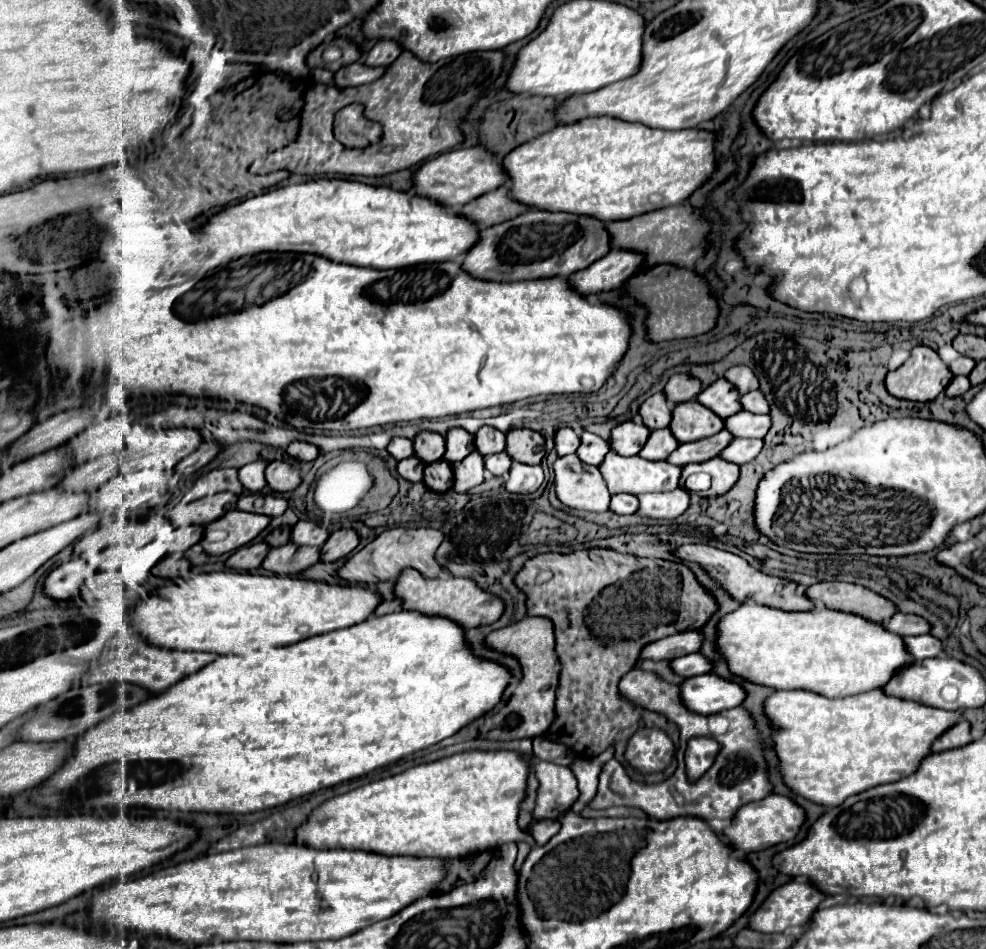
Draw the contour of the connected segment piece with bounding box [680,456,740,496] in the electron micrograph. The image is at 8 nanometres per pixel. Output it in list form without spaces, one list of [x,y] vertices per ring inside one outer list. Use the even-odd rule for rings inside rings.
[[[712,458],[704,464],[686,464],[684,470],[682,470],[682,478],[680,478],[680,488],[682,488],[682,482],[690,476],[690,474],[696,474],[696,472],[706,472],[710,474],[712,478],[712,486],[704,492],[700,492],[700,496],[720,496],[724,492],[728,492],[732,488],[732,484],[736,484],[736,480],[740,478],[740,468],[738,464],[732,464],[728,460],[722,460],[722,458]]]

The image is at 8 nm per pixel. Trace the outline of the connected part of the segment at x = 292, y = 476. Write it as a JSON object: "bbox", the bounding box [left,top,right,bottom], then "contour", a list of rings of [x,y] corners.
{"bbox":[266,460,302,492],"contour":[[[276,460],[268,464],[266,480],[274,492],[292,492],[296,490],[296,486],[300,486],[302,476],[300,476],[300,470],[292,462]]]}

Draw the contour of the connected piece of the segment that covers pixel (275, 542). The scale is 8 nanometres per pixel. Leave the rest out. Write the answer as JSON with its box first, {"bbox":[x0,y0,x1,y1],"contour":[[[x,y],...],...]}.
{"bbox":[266,526,292,548],"contour":[[[280,526],[280,528],[276,528],[276,530],[272,530],[272,532],[268,534],[266,542],[268,542],[272,548],[282,546],[282,544],[288,544],[288,542],[292,540],[290,532],[292,532],[292,528],[290,528],[290,526]]]}

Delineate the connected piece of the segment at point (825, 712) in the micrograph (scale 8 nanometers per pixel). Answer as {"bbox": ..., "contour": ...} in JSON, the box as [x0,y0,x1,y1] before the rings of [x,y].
{"bbox":[766,690,962,806],"contour":[[[778,690],[766,700],[766,714],[774,726],[784,782],[824,806],[840,806],[848,796],[912,776],[932,752],[932,742],[962,718],[960,710],[932,708],[888,696],[884,690],[846,698],[826,698],[810,690]]]}

